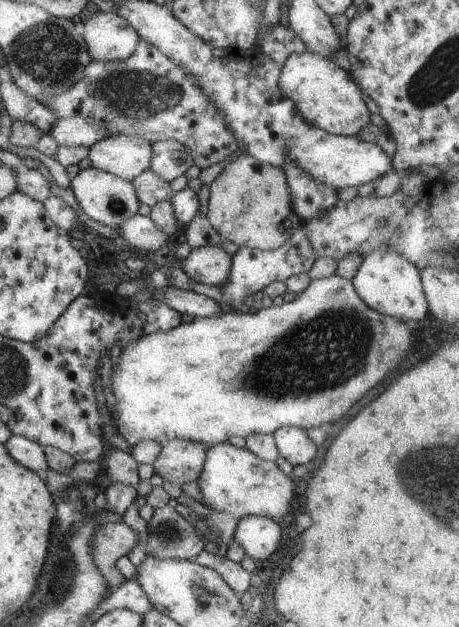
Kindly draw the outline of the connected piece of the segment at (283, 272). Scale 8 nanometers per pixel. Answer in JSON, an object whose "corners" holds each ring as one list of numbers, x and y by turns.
{"corners":[[302,224,296,228,290,240,287,240,280,248,263,251,248,247,238,247,234,256,231,257,230,276,228,276,226,284,220,287,223,298,230,303,234,302,234,300,242,302,247,296,260,292,260,290,263,290,274,281,285,281,292,275,307,273,316,259,314,248,312,248]]}

